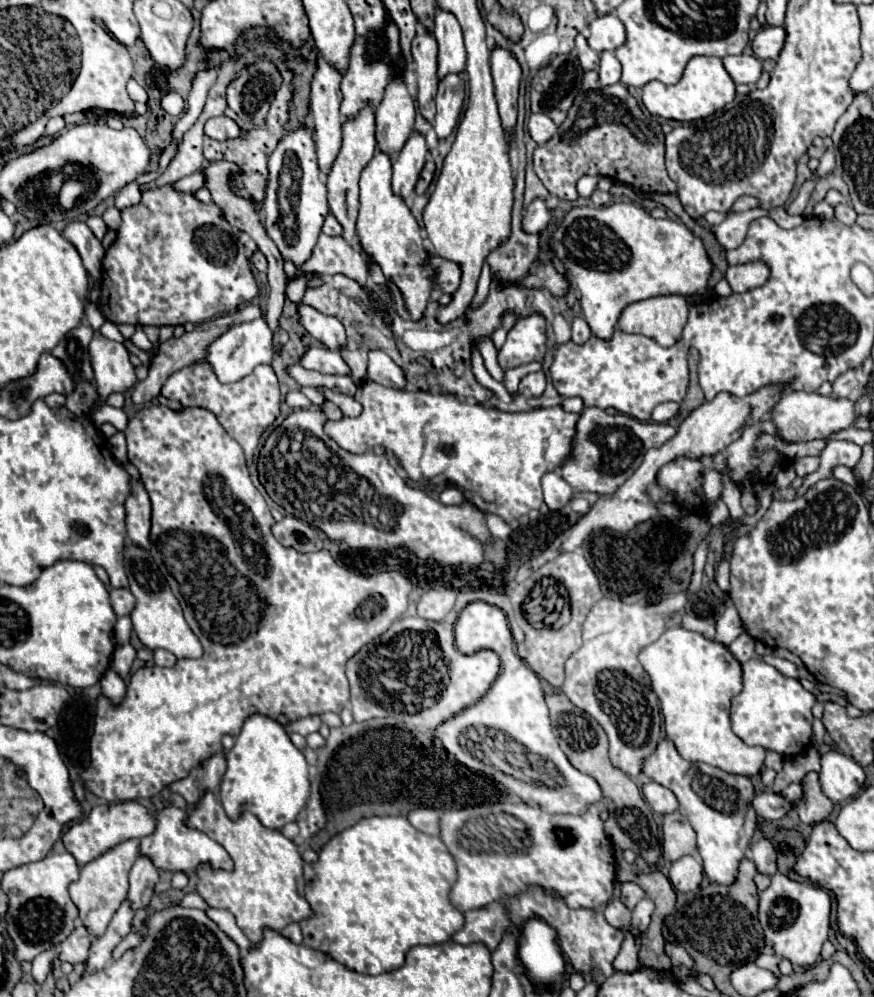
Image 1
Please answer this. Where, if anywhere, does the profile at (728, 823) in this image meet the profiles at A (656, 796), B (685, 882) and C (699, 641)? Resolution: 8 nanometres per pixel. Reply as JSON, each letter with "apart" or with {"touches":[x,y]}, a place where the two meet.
{"A":{"touches":[667,789]},"B":{"touches":[702,867]},"C":{"touches":[702,762]}}

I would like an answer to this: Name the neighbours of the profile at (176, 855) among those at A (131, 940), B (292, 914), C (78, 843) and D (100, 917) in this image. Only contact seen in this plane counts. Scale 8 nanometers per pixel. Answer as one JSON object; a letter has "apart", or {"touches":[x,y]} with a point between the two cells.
{"A":"apart","B":{"touches":[215,841]},"C":{"touches":[153,828]},"D":{"touches":[138,847]}}

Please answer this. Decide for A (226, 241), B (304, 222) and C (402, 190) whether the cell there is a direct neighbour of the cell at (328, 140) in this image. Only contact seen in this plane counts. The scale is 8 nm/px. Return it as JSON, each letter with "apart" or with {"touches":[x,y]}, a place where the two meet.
{"A":"apart","B":{"touches":[316,152]},"C":"apart"}

